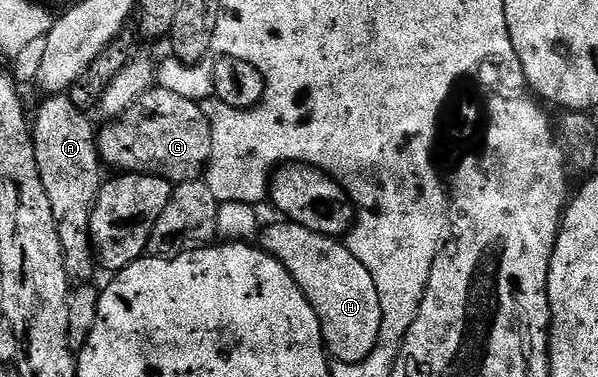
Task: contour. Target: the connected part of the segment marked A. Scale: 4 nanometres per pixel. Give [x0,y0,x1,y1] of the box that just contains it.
[33,93,105,281]

